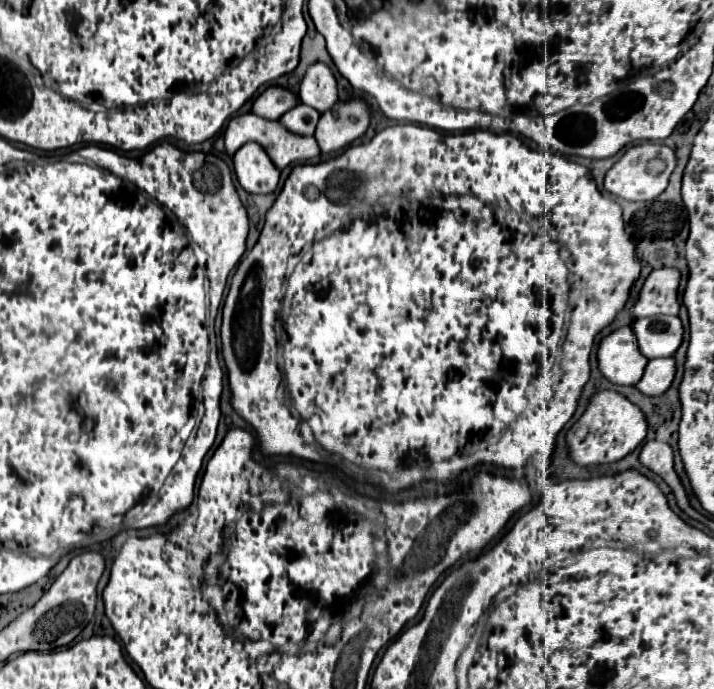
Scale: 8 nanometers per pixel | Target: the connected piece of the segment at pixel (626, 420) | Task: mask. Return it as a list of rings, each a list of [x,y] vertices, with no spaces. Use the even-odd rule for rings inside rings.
[[[603,390],[603,392],[593,394],[577,424],[587,426],[587,430],[589,430],[585,440],[579,444],[581,448],[569,448],[569,458],[577,466],[595,466],[595,464],[617,462],[617,460],[625,458],[629,452],[633,452],[647,434],[647,422],[645,422],[643,412],[615,390]]]

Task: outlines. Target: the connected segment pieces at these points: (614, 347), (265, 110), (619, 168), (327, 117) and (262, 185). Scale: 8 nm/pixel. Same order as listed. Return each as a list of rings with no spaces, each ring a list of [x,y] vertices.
[[[623,326],[601,340],[597,362],[601,374],[609,382],[635,386],[641,380],[649,360],[639,352],[633,330],[629,326]]]
[[[269,86],[259,98],[253,102],[253,114],[267,118],[267,120],[279,120],[287,110],[291,110],[297,104],[297,98],[279,86]]]
[[[639,144],[629,148],[605,174],[605,190],[617,198],[631,200],[631,202],[649,202],[655,200],[669,182],[669,176],[675,168],[675,152],[665,144]]]
[[[363,100],[337,102],[331,112],[323,112],[315,130],[315,140],[323,154],[345,150],[353,140],[365,134],[369,126],[369,108]]]
[[[245,144],[233,156],[235,176],[249,194],[271,194],[279,184],[279,170],[259,144]]]

